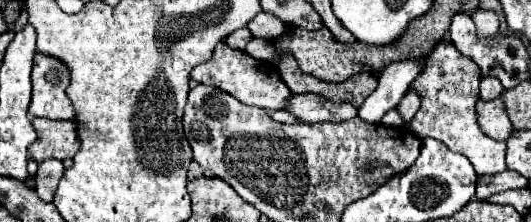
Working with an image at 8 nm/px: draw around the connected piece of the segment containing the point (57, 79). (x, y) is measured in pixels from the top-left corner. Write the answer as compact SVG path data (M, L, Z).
M37 54L33 64L33 98L29 114L49 120L75 120L75 108L65 94L67 84L67 68L55 58Z

